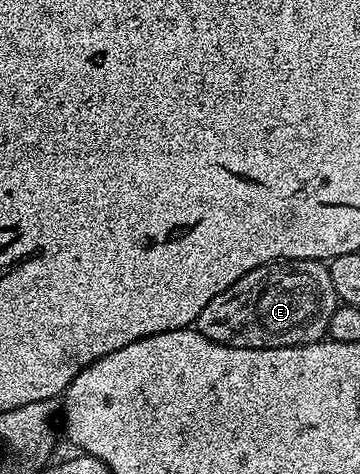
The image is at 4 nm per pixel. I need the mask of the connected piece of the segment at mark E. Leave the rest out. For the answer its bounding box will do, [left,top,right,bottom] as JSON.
[195,261,339,349]

